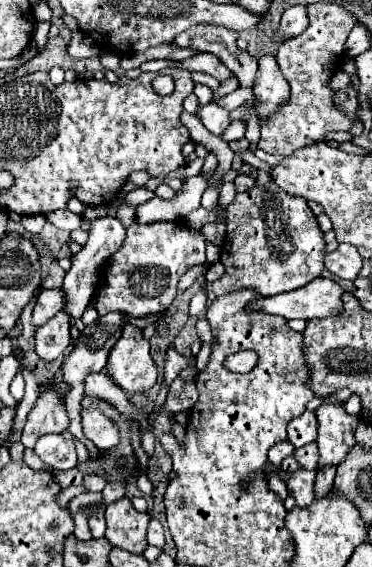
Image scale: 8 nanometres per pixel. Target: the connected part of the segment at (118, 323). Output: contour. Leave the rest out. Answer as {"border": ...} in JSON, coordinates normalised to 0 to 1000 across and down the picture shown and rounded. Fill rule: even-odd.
{"border":[[[288,550],[282,557],[261,561],[250,571],[228,575],[228,582],[218,586],[218,596],[212,596],[207,614],[191,617],[191,624],[175,631],[175,638],[169,638],[169,646],[164,646],[164,660],[169,660],[169,670],[175,670],[180,677],[191,677],[191,688],[175,695],[175,716],[180,716],[180,730],[185,730],[185,737],[191,737],[191,748],[185,748],[180,758],[234,787],[234,794],[239,794],[239,801],[245,801],[245,811],[261,811],[261,808],[266,808],[266,801],[261,801],[266,790],[250,787],[239,776],[228,776],[228,765],[223,765],[223,755],[218,755],[223,670],[228,670],[239,660],[272,656],[272,653],[282,649],[288,628],[293,628],[298,614],[309,610],[309,603],[325,596],[325,589],[331,589],[331,571],[336,571],[336,568],[352,571],[352,575],[363,575],[368,582],[384,582],[384,578],[395,578],[395,575],[406,575],[406,571],[433,571],[433,568],[444,568],[444,564],[449,564],[449,550],[422,554],[422,557],[384,557],[384,561],[352,561],[352,557],[336,557],[336,554],[325,554],[325,550]]]}

